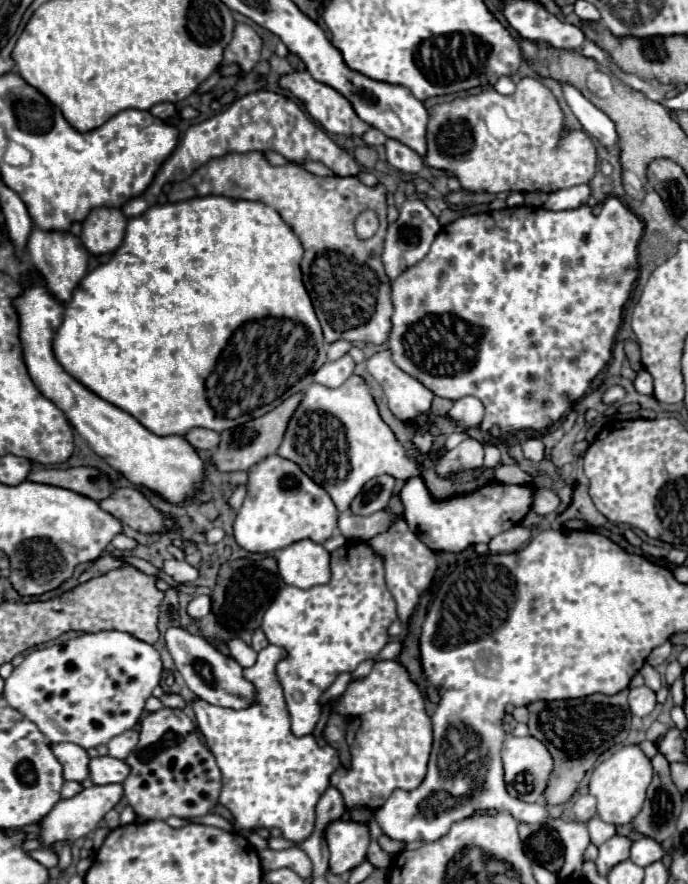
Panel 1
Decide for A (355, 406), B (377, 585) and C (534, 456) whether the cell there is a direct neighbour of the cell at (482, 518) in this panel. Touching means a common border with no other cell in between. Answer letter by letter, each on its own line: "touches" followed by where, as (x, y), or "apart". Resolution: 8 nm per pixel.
A: touches (412, 477)
B: apart
C: apart

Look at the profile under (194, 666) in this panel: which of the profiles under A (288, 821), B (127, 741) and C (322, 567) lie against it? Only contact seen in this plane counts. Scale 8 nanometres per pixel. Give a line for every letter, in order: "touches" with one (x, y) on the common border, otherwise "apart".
A: touches (227, 706)
B: apart
C: apart

